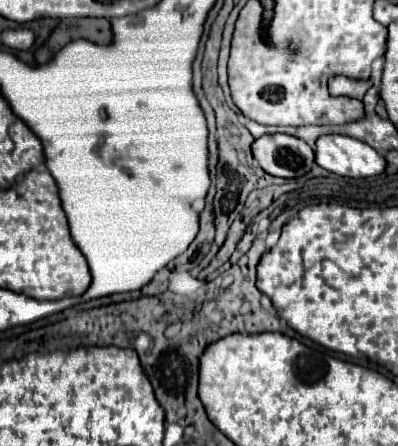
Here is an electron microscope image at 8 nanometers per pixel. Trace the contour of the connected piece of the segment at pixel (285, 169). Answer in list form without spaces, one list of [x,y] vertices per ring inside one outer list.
[[[284,133],[254,139],[252,155],[274,177],[302,177],[314,165],[314,151],[302,139]]]

